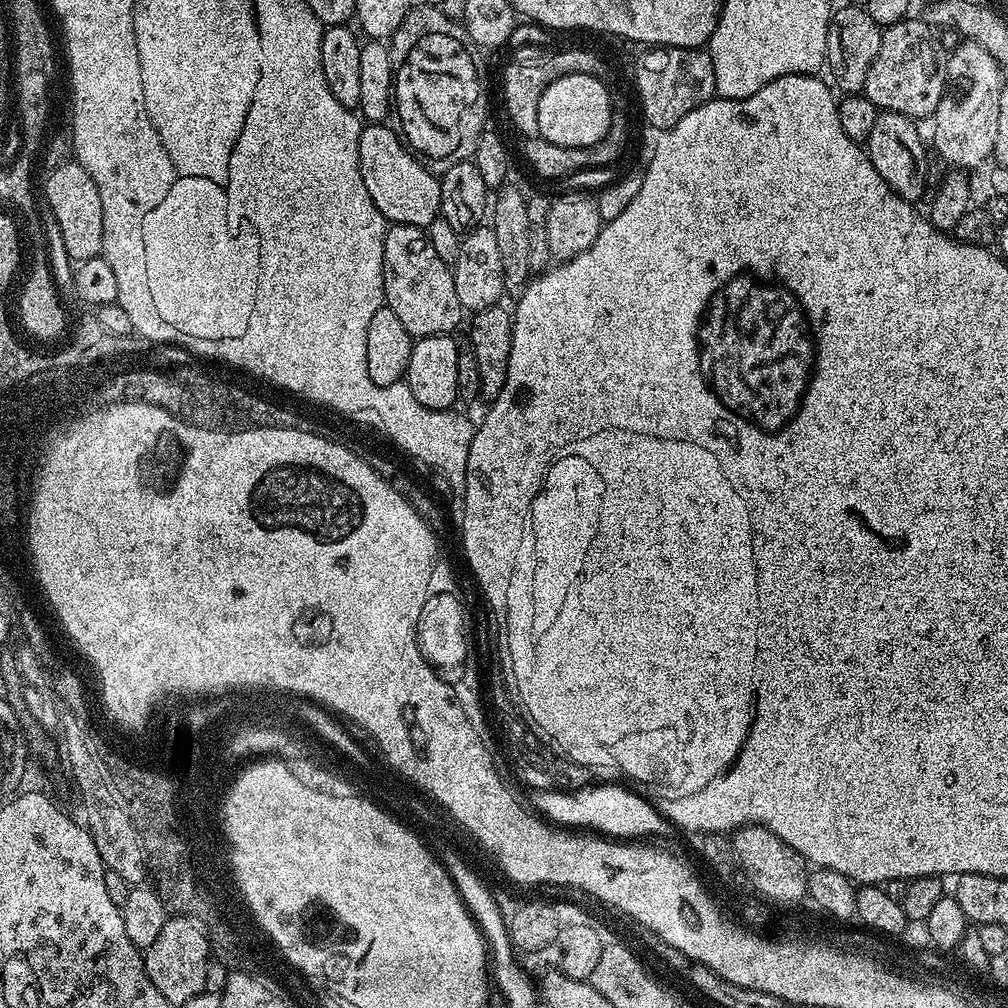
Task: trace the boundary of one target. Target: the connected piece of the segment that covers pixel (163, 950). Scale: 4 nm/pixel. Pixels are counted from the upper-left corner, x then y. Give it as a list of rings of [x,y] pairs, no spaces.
[[[176,914],[162,926],[162,934],[158,934],[154,946],[143,949],[146,974],[166,1002],[183,1006],[209,987],[210,980],[204,974],[204,961],[210,954],[208,939],[205,929],[195,919]]]

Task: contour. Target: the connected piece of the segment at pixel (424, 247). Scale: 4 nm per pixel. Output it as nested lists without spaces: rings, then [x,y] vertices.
[[[392,224],[385,234],[384,286],[386,306],[398,314],[402,326],[413,338],[455,333],[462,309],[449,264],[438,258],[427,231],[409,224]]]

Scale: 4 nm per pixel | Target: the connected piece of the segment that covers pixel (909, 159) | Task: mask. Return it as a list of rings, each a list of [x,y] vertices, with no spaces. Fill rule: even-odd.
[[[877,111],[874,130],[870,130],[870,138],[866,141],[866,151],[874,170],[882,174],[890,190],[894,190],[903,200],[909,202],[916,202],[928,184],[929,149],[926,147],[925,137],[924,140],[920,137],[916,124],[917,121],[911,116],[903,116],[897,112]]]

